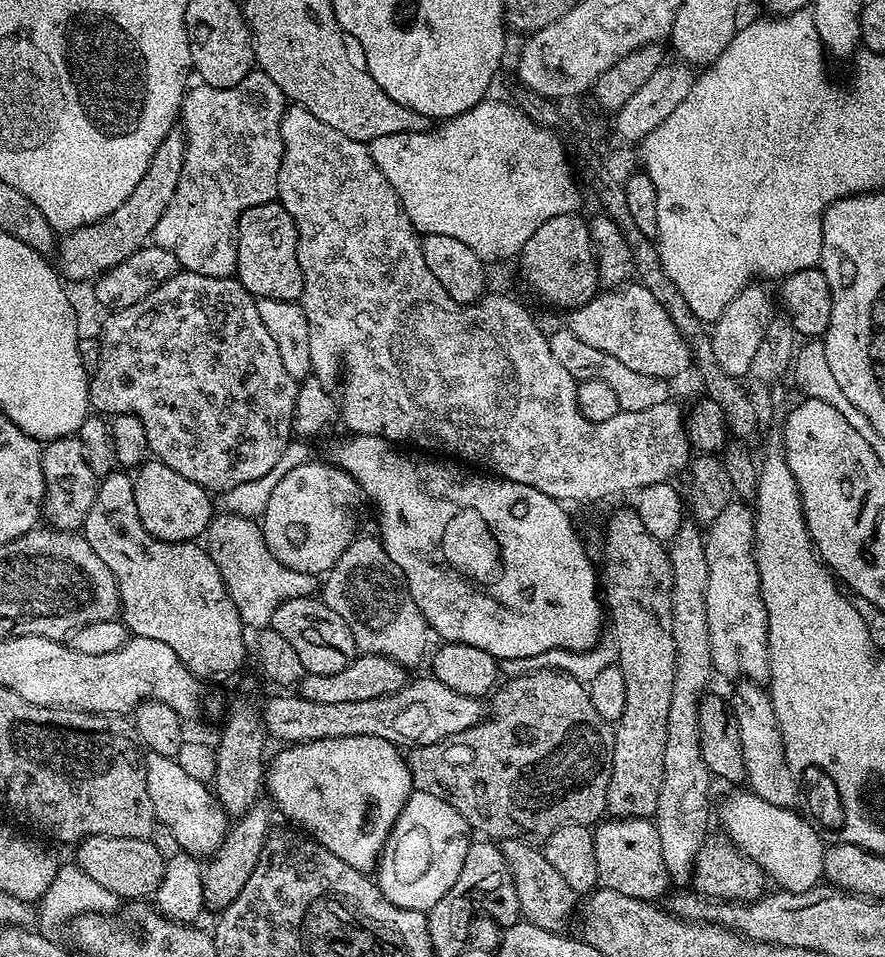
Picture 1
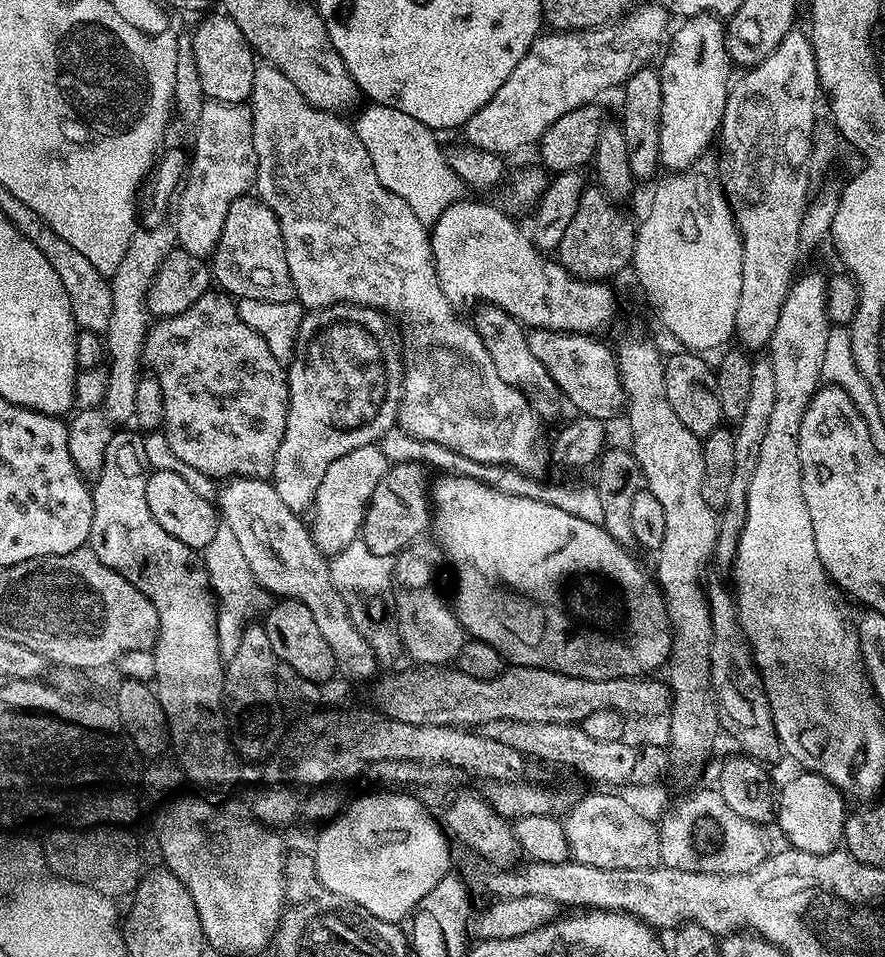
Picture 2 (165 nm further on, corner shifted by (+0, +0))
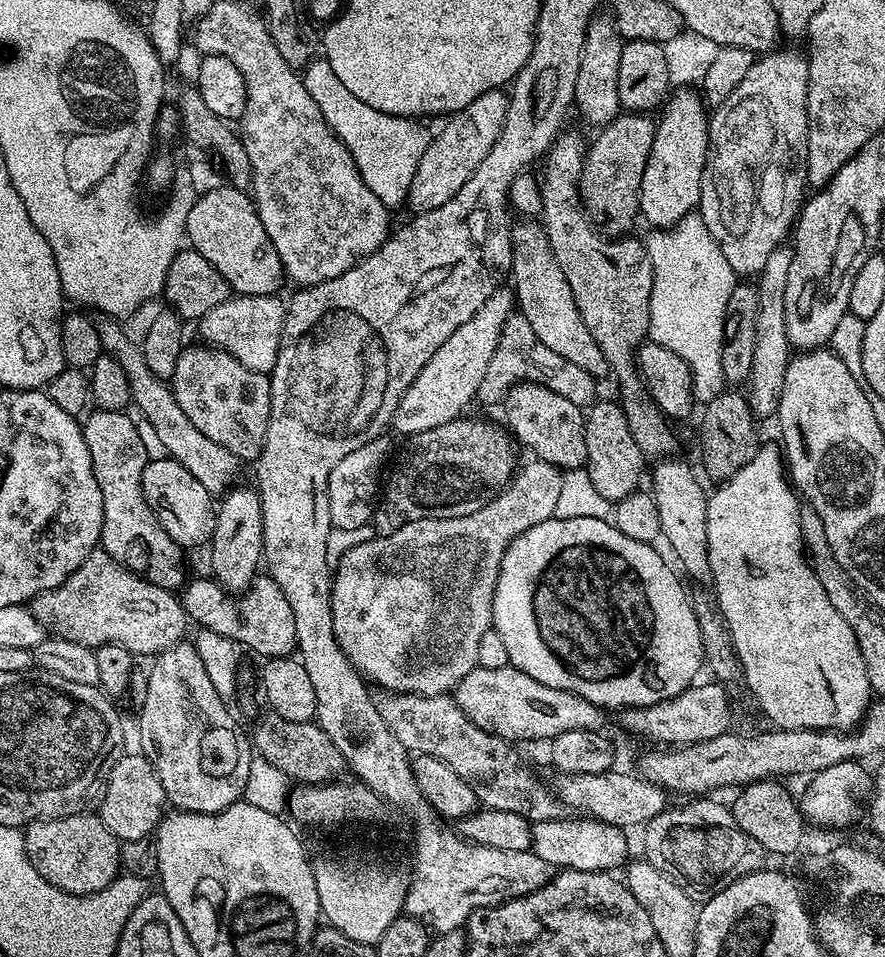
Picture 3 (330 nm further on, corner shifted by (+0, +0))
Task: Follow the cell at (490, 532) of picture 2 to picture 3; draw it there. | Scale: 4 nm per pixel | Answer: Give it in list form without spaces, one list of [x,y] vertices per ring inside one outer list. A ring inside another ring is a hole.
[[[590,517],[565,520],[553,518],[538,526],[530,526],[530,530],[526,530],[521,536],[515,536],[500,564],[496,601],[492,603],[492,627],[498,634],[502,634],[502,642],[506,642],[509,665],[522,670],[522,674],[530,674],[530,678],[542,682],[542,686],[554,686],[554,690],[573,692],[586,698],[586,702],[594,702],[594,706],[605,710],[650,706],[674,698],[682,694],[682,690],[691,688],[699,677],[696,675],[699,674],[700,668],[702,672],[706,664],[698,618],[694,618],[689,589],[684,589],[684,584],[676,577],[675,570],[654,549],[652,544],[634,542],[634,538],[626,538],[626,534],[622,534],[616,529],[616,525],[607,519]]]

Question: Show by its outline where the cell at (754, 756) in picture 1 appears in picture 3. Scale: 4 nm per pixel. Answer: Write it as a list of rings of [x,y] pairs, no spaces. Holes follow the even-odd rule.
[[[664,458],[657,461],[652,472],[650,491],[658,504],[662,521],[663,539],[673,548],[675,556],[687,574],[697,583],[706,584],[712,579],[709,560],[709,538],[706,533],[708,521],[708,494],[704,492],[693,470],[682,460]]]

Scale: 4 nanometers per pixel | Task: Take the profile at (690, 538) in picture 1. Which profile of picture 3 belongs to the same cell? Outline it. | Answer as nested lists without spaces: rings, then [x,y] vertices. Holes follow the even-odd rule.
[[[571,130],[565,131],[556,139],[552,149],[543,157],[544,176],[539,177],[539,189],[543,200],[542,223],[550,238],[550,246],[554,250],[554,258],[558,258],[558,266],[562,266],[562,274],[566,274],[566,282],[570,282],[570,290],[574,294],[574,302],[582,314],[582,322],[586,322],[586,330],[594,334],[594,342],[602,350],[608,363],[608,371],[620,383],[622,407],[626,414],[626,422],[630,422],[630,432],[634,434],[634,442],[643,450],[645,457],[668,458],[676,448],[676,436],[672,433],[669,417],[661,412],[644,387],[638,371],[638,349],[645,343],[650,322],[650,294],[652,293],[652,263],[648,257],[648,249],[643,243],[632,238],[609,238],[593,221],[582,207],[580,199],[580,172],[584,169],[586,153],[585,141],[580,141]]]

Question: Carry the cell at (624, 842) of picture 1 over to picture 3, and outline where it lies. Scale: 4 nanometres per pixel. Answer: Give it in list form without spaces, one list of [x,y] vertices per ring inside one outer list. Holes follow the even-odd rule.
[[[565,818],[562,820],[535,821],[532,824],[532,847],[530,851],[538,854],[538,858],[546,861],[553,870],[573,868],[587,872],[612,872],[620,863],[623,865],[629,859],[629,833],[625,829],[610,826],[601,820],[578,819],[582,820]]]

